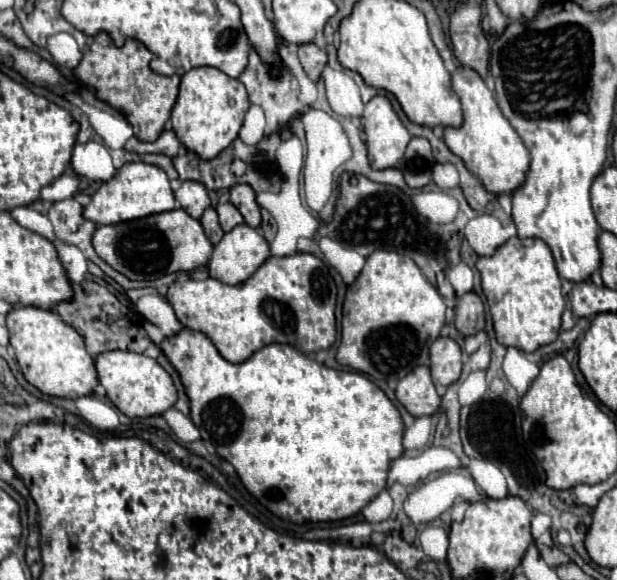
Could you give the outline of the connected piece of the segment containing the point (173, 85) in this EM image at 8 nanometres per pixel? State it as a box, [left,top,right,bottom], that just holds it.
[74,32,180,142]

